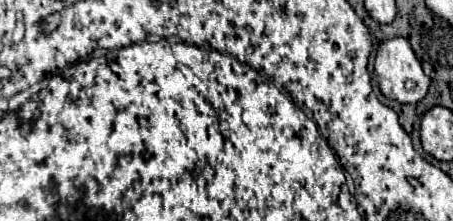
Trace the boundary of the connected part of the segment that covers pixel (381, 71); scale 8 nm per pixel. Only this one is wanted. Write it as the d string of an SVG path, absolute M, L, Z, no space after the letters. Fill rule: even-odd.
M397 37L383 41L375 57L375 73L379 75L379 89L387 99L399 103L417 103L427 95L429 77L423 73L407 39ZM413 79L417 83L415 91L405 91L403 83Z

